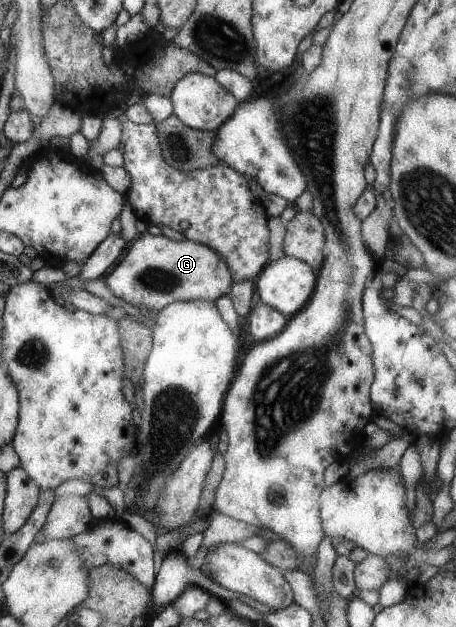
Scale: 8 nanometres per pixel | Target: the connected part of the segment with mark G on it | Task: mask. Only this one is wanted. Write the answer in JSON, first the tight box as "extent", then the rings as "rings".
{"extent":[103,230,233,312],"rings":[[[150,230],[138,234],[122,253],[116,265],[108,272],[103,280],[108,289],[121,300],[128,308],[146,308],[151,312],[159,312],[172,302],[187,302],[206,300],[214,302],[221,295],[229,293],[233,279],[229,267],[222,258],[208,246],[193,242],[192,240],[176,241]]]}

